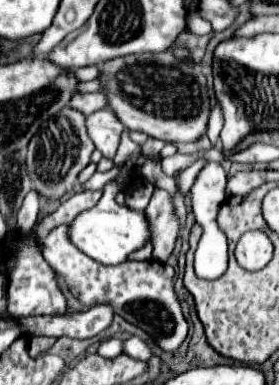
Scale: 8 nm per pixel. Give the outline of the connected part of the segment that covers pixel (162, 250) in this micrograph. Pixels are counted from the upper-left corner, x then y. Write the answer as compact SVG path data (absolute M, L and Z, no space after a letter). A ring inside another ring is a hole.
M154 189L152 199L148 203L148 209L144 211L146 219L150 223L150 231L154 231L154 259L158 259L160 263L166 261L174 249L176 237L178 237L178 219L174 213L174 203L168 195L168 191L164 189Z

